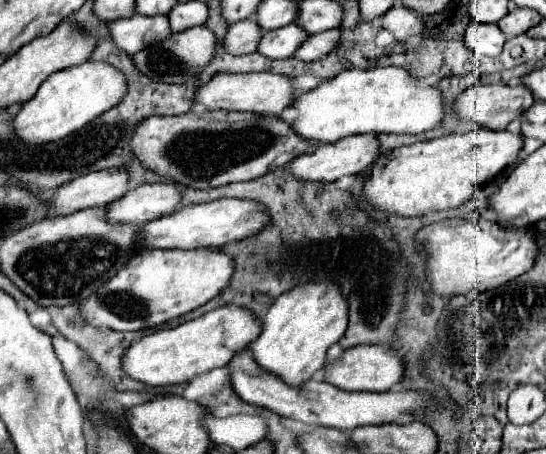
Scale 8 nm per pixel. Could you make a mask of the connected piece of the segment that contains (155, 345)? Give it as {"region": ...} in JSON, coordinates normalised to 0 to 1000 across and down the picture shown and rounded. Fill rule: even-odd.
{"region":[[[407,674],[322,722],[286,727],[271,740],[260,740],[253,753],[242,753],[223,780],[223,815],[242,837],[271,850],[337,846],[363,824],[414,806],[429,775],[451,771],[454,758],[473,744],[473,736],[476,705],[465,700],[465,692],[458,692],[451,678]]]}

